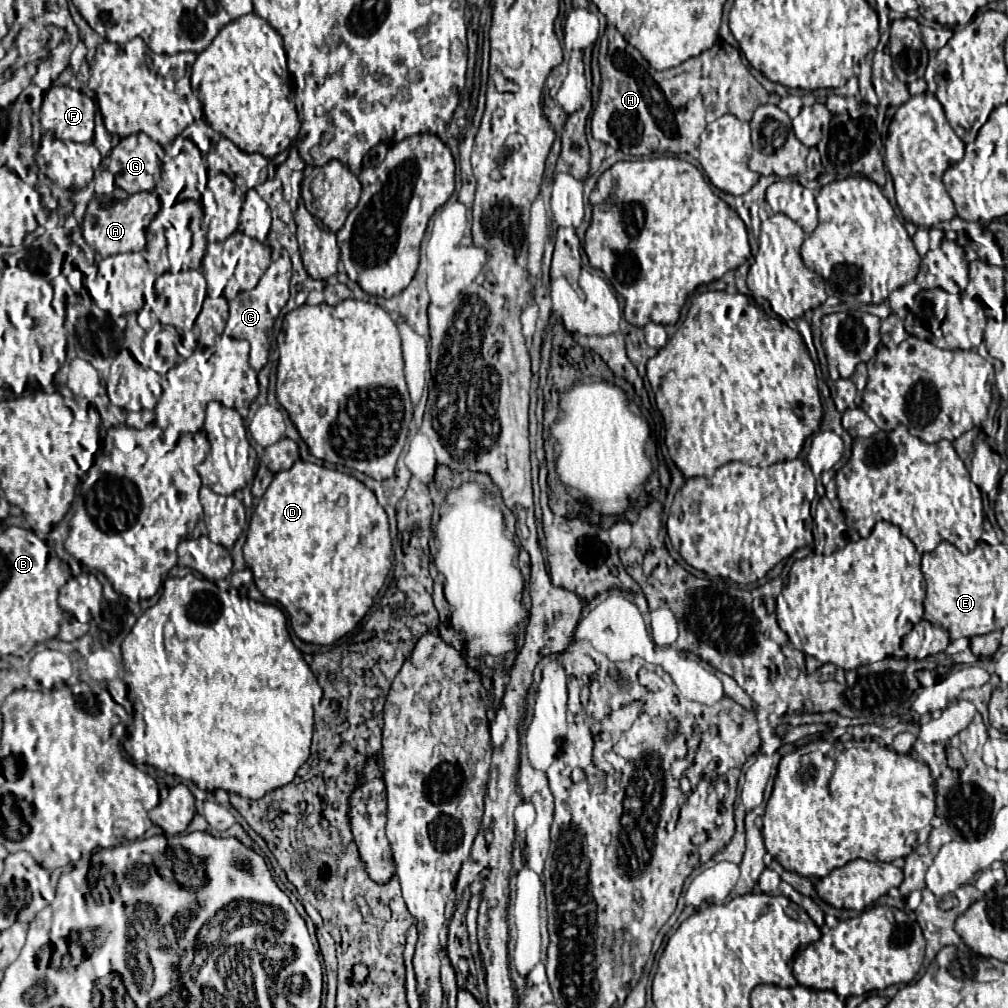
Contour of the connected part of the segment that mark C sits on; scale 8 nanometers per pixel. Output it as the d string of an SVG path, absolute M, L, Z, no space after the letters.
M286 249L272 251L272 263L266 275L252 291L240 293L236 299L229 302L229 318L226 322L224 334L232 335L236 339L246 339L250 343L250 365L254 371L260 371L268 363L268 351L273 340L273 327L280 309L288 303L290 297L290 277L292 277L292 263Z

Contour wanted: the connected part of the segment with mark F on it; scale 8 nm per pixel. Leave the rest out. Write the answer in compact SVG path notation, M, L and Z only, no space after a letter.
M51 86L45 92L40 109L40 123L45 131L51 131L55 138L62 141L90 143L94 136L94 119L97 106L94 97L87 97L79 90L67 86Z

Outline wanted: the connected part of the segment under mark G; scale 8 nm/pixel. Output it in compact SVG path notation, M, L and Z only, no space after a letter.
M144 133L122 139L106 159L116 185L126 193L152 191L160 179L160 145Z

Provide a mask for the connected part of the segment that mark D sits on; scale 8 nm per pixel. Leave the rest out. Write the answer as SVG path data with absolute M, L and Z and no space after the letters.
M298 461L294 463L292 469L276 473L270 487L266 489L266 495L262 495L262 499L258 501L254 513L252 513L252 521L250 521L250 529L246 535L246 543L244 543L244 559L246 565L252 569L254 573L254 581L256 587L262 591L264 597L268 597L270 601L278 601L288 617L290 617L290 625L294 629L294 633L306 641L320 646L331 646L338 642L341 638L350 633L358 621L368 613L368 609L374 603L374 597L378 595L380 587L384 585L384 579L392 567L392 540L389 530L389 521L386 517L386 511L378 505L376 495L364 485L360 483L356 477L340 472L335 468L325 466L323 464L306 463L306 461Z

